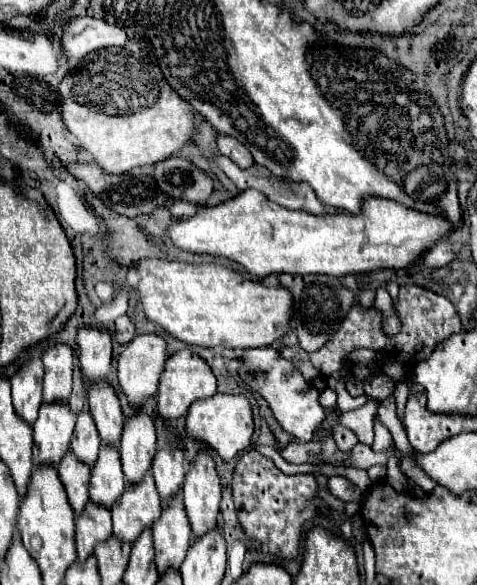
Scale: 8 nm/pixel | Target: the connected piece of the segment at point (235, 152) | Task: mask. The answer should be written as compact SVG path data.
M221 136L221 150L227 152L227 158L231 158L237 166L251 166L253 164L249 150L241 142L233 140L231 136Z

